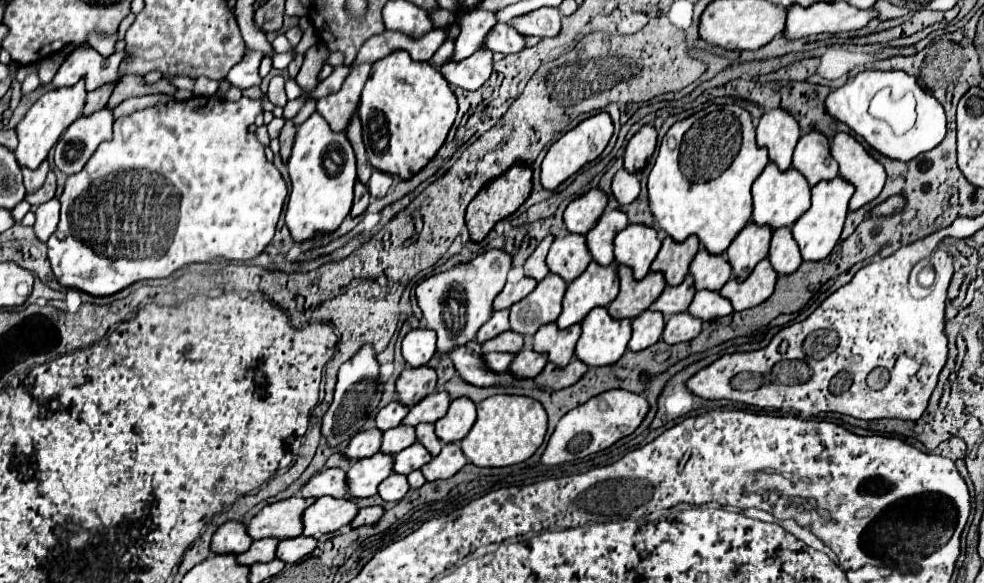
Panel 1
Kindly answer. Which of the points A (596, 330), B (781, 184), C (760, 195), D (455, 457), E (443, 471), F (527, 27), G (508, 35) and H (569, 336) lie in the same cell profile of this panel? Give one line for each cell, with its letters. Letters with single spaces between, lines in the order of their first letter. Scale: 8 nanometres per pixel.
A
B C
D E
F
G
H

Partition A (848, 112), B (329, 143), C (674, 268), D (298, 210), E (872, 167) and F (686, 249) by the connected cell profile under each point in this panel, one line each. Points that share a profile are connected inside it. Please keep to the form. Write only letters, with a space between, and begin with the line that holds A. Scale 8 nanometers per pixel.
A
B D
C F
E

